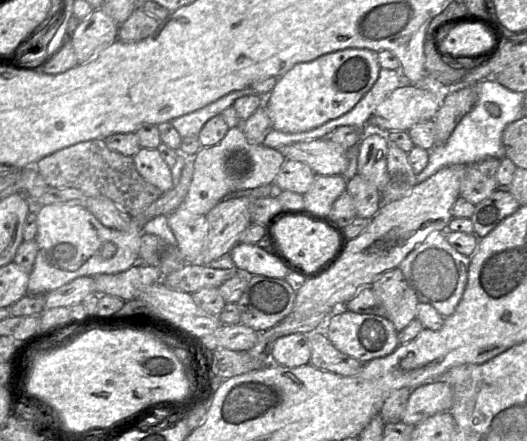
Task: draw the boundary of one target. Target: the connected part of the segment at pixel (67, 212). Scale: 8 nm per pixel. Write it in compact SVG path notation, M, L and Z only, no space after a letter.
M185 156L180 180L171 190L163 193L124 231L104 226L86 207L81 205L49 204L36 207L38 253L27 284L27 295L46 295L82 276L123 272L138 262L143 226L159 215L169 215L184 201L193 175L193 156Z

